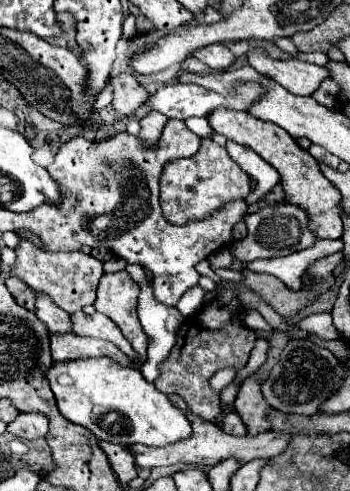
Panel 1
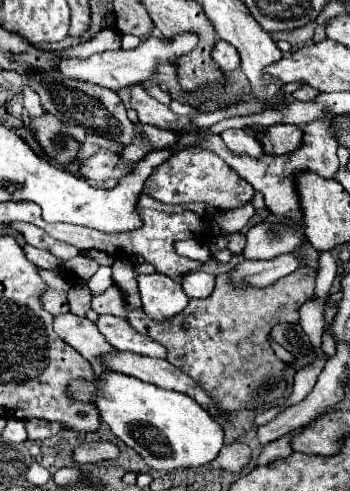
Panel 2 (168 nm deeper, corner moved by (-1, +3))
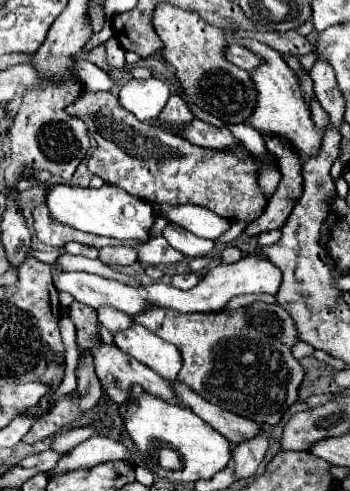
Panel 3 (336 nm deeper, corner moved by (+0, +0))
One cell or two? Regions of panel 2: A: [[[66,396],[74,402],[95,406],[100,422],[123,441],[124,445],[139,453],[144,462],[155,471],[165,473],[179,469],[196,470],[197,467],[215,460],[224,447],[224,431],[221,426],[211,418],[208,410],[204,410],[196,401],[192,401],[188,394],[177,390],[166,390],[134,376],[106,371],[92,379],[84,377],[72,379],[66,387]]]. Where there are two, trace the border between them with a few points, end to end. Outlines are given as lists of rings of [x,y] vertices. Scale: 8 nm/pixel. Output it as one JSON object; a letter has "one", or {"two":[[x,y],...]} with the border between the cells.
{"A":"one"}

